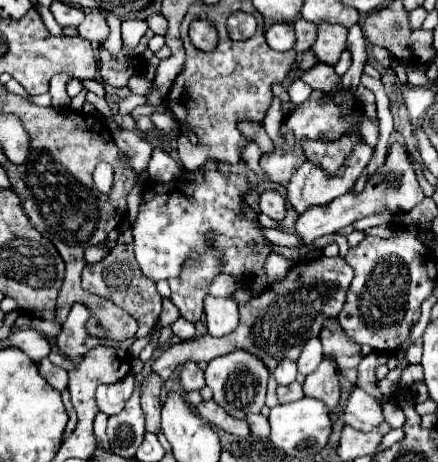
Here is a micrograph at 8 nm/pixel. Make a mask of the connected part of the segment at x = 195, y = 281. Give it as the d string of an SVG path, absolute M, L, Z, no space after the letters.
M207 253L207 257L191 257L191 261L183 265L183 273L175 277L175 281L169 281L171 301L183 319L193 323L201 321L203 297L207 297L209 283L215 275L219 275L219 269L215 269L215 257Z

